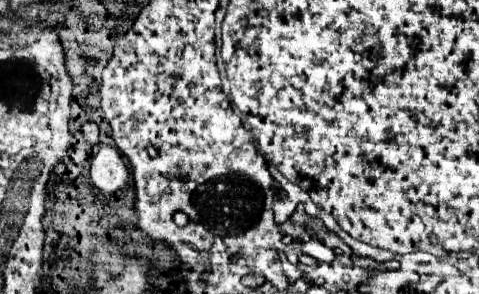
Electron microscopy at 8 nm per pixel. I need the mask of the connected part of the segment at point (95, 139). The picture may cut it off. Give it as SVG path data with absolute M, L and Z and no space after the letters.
M86 122L82 134L84 134L84 140L86 140L88 144L100 144L100 136L98 136L98 126L96 126L96 124Z

